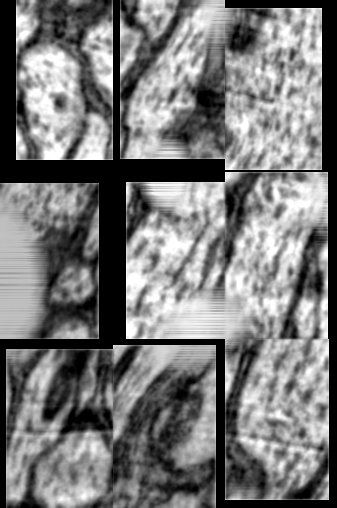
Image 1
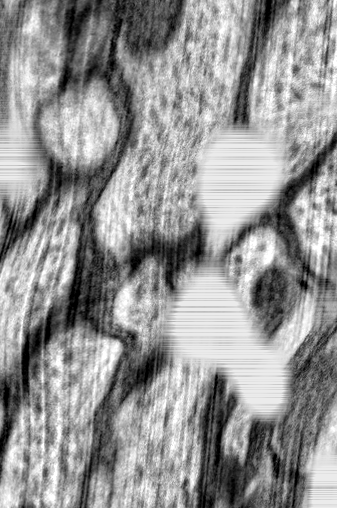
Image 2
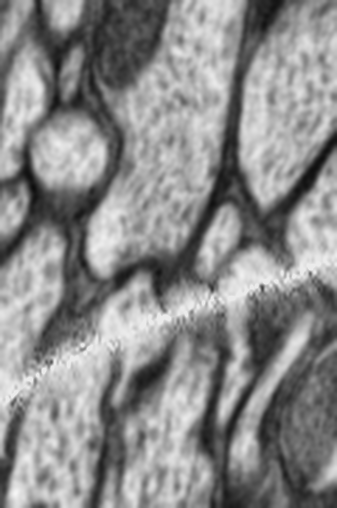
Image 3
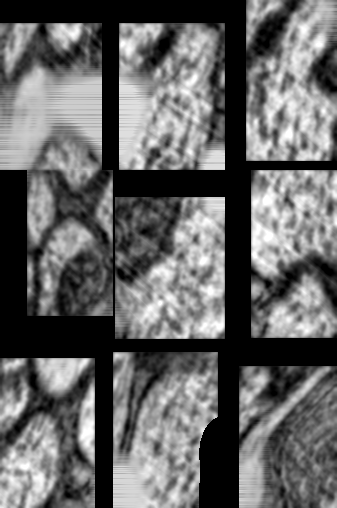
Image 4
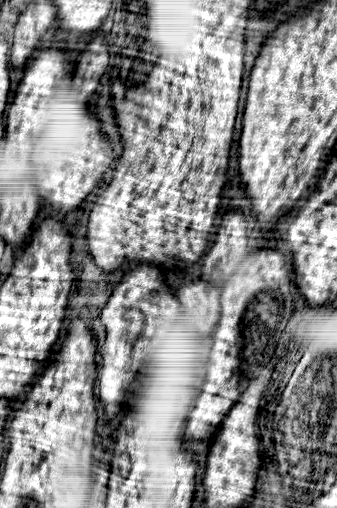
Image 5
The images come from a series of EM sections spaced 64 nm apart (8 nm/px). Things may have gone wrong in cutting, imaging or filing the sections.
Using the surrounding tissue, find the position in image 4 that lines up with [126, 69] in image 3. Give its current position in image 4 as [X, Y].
[136, 260]

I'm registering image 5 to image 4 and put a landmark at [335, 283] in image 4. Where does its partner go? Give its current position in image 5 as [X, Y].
[174, 276]

